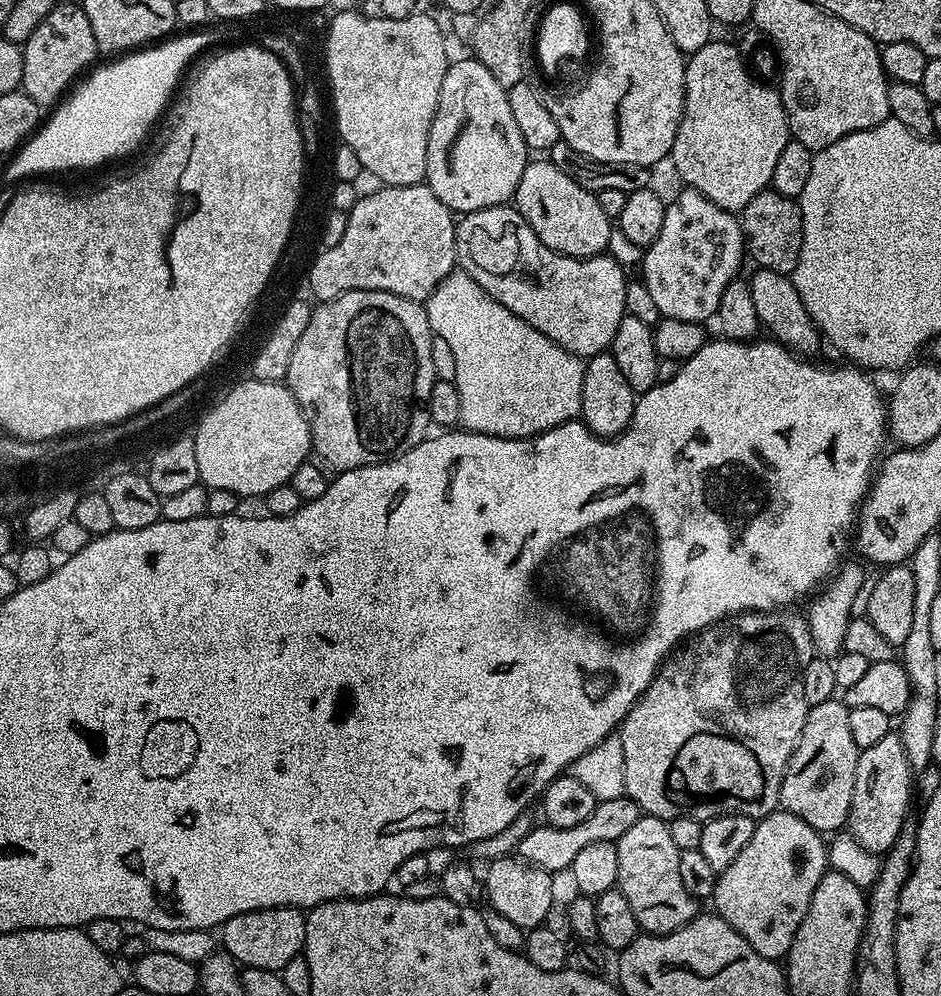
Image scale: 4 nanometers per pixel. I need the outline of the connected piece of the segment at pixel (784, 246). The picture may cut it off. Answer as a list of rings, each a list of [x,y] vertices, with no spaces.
[[[771,190],[759,192],[750,198],[750,202],[746,202],[738,219],[744,232],[746,252],[753,265],[785,274],[795,270],[798,254],[802,250],[802,210],[793,197]]]

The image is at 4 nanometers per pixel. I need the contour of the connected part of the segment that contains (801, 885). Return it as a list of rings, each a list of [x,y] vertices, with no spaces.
[[[783,810],[772,812],[757,823],[750,842],[742,846],[738,858],[717,875],[716,889],[710,897],[711,903],[716,903],[715,915],[734,926],[734,930],[738,930],[762,958],[783,961],[794,942],[794,934],[798,934],[798,926],[802,926],[802,918],[806,918],[810,898],[814,898],[814,890],[818,890],[818,882],[822,882],[829,868],[826,840],[821,833],[815,832],[794,814]]]

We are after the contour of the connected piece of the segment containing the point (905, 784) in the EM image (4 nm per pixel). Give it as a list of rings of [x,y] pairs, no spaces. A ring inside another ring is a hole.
[[[890,731],[886,738],[860,753],[847,831],[868,852],[887,853],[888,849],[894,846],[898,834],[909,819],[908,803],[911,800],[914,800],[914,770],[906,758],[902,738],[895,731]]]

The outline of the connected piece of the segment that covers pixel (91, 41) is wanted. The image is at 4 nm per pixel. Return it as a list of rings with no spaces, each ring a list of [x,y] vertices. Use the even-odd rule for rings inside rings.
[[[58,3],[30,34],[22,47],[24,66],[20,88],[27,96],[34,98],[34,102],[44,110],[51,109],[73,87],[72,79],[83,68],[91,69],[92,59],[98,56],[94,30],[90,30],[90,18],[86,18],[83,7],[79,3]]]

